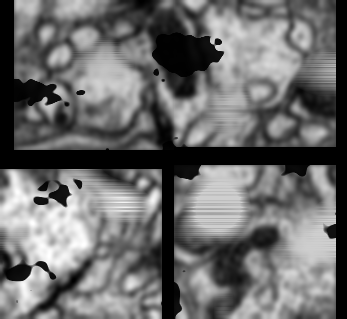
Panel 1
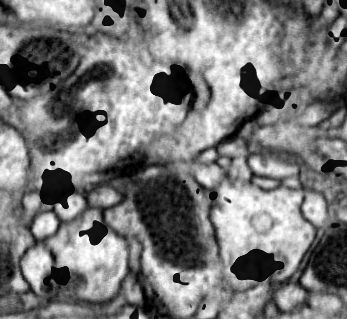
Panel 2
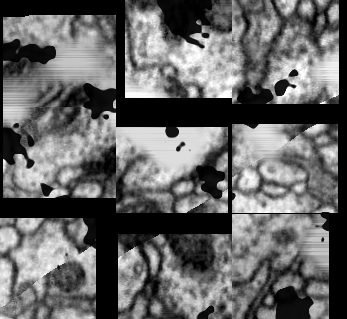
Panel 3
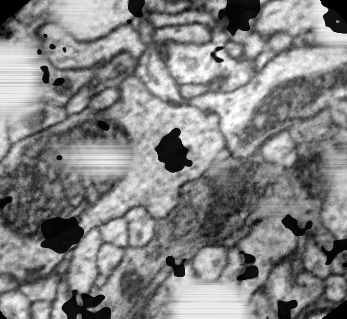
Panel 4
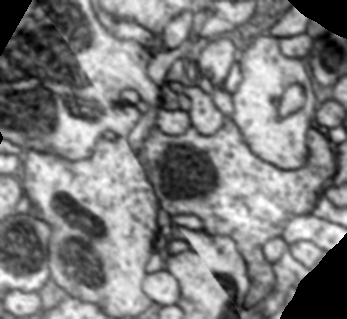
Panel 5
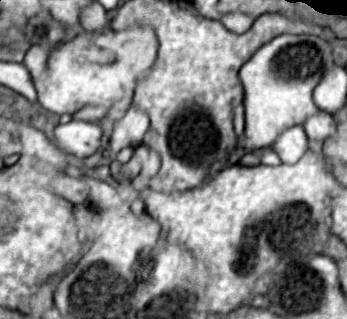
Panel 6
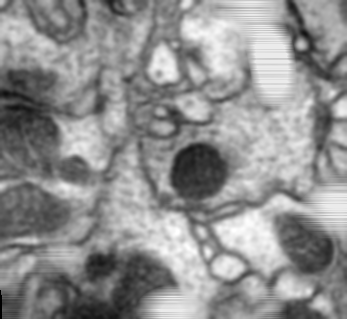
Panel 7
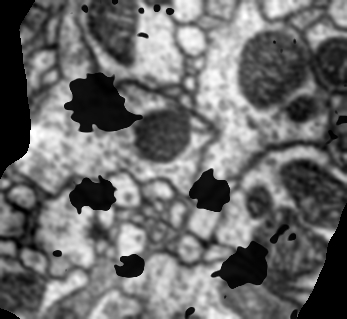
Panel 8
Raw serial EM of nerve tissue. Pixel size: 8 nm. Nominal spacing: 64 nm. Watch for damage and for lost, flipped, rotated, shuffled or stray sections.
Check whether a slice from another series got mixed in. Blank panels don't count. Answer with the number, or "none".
4

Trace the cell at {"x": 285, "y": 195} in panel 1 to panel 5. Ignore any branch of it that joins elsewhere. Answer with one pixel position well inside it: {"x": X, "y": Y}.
{"x": 0, "y": 162}

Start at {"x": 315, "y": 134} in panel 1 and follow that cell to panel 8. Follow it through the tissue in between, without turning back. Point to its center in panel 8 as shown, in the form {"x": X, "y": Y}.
{"x": 7, "y": 221}

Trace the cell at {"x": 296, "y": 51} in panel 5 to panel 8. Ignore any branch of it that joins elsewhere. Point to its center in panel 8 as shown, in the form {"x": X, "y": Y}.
{"x": 34, "y": 260}

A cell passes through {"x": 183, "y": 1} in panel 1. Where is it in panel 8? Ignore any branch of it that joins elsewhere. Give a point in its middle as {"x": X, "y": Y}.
{"x": 122, "y": 191}

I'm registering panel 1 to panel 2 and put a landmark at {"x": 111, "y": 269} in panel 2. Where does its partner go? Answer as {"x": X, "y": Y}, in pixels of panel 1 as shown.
{"x": 125, "y": 100}

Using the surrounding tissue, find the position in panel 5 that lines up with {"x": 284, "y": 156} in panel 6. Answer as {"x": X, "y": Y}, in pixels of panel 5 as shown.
{"x": 151, "y": 279}

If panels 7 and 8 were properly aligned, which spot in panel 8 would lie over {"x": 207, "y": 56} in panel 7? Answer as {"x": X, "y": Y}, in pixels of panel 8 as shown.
{"x": 88, "y": 226}

